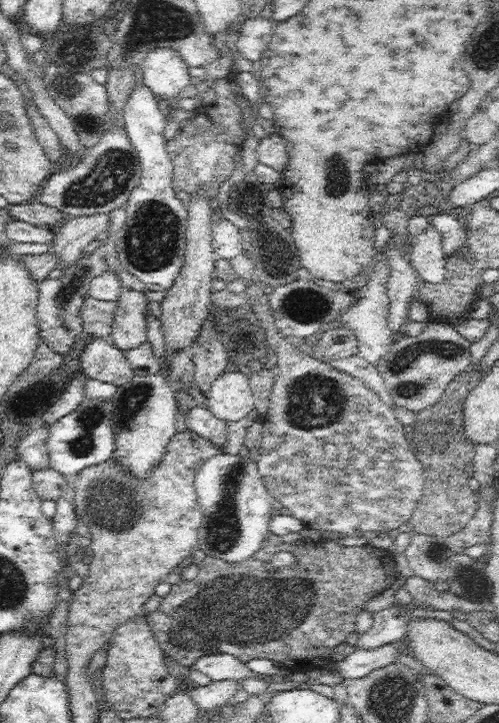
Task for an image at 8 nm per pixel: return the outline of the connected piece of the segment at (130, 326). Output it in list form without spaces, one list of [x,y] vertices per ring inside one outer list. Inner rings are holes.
[[[122,284],[111,332],[114,346],[124,352],[146,341],[146,291],[131,290]]]

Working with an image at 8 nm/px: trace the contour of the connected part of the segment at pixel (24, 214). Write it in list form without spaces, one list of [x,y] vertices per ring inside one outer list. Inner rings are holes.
[[[37,200],[13,204],[8,207],[12,219],[20,219],[34,226],[50,226],[57,233],[60,225],[67,218],[55,206],[42,204]]]

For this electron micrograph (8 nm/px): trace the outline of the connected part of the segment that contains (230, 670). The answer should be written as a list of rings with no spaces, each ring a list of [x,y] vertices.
[[[216,654],[200,656],[196,659],[193,667],[202,674],[208,676],[212,681],[218,680],[240,680],[245,678],[263,679],[264,674],[252,672],[238,657],[232,654]]]

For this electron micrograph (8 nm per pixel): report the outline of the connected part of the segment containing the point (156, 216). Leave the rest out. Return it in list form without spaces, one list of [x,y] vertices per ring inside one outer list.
[[[144,83],[137,84],[132,91],[130,98],[126,101],[122,112],[124,129],[126,136],[130,138],[130,143],[136,148],[140,158],[140,184],[132,189],[125,206],[126,220],[122,228],[116,232],[117,258],[119,268],[126,269],[139,278],[145,284],[146,290],[168,290],[174,280],[178,278],[182,270],[182,258],[186,246],[186,207],[180,199],[176,197],[173,189],[173,168],[172,161],[168,157],[167,141],[163,132],[167,121],[158,109],[158,98],[148,89]]]

